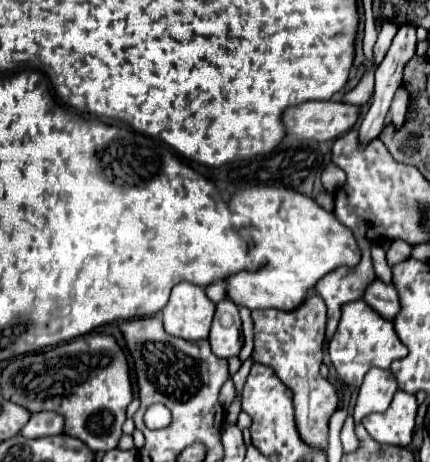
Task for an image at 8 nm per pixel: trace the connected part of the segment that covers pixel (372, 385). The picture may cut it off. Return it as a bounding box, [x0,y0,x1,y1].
[354,370,398,422]

